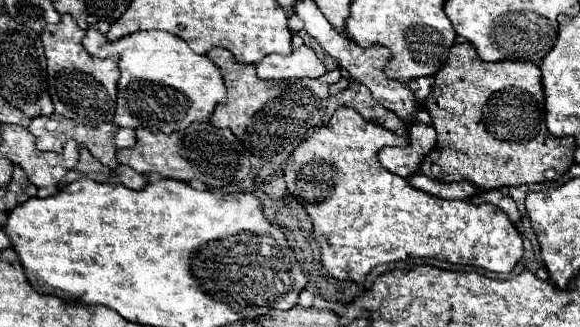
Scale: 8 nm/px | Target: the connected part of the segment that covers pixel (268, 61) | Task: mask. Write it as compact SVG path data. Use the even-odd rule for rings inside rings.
M302 45L294 49L290 55L266 55L264 61L256 65L256 73L260 79L318 79L326 73L324 63L316 57L316 53Z

